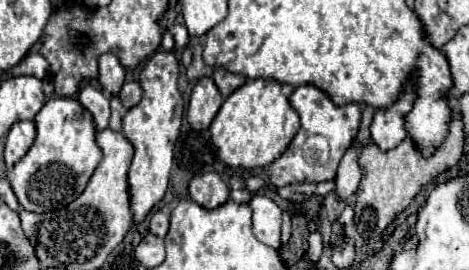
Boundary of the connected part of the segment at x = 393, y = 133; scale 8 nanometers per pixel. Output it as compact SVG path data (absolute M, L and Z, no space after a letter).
M413 82L407 94L401 94L389 108L377 110L371 124L371 138L381 150L391 150L407 138L405 118L417 100L417 84Z

